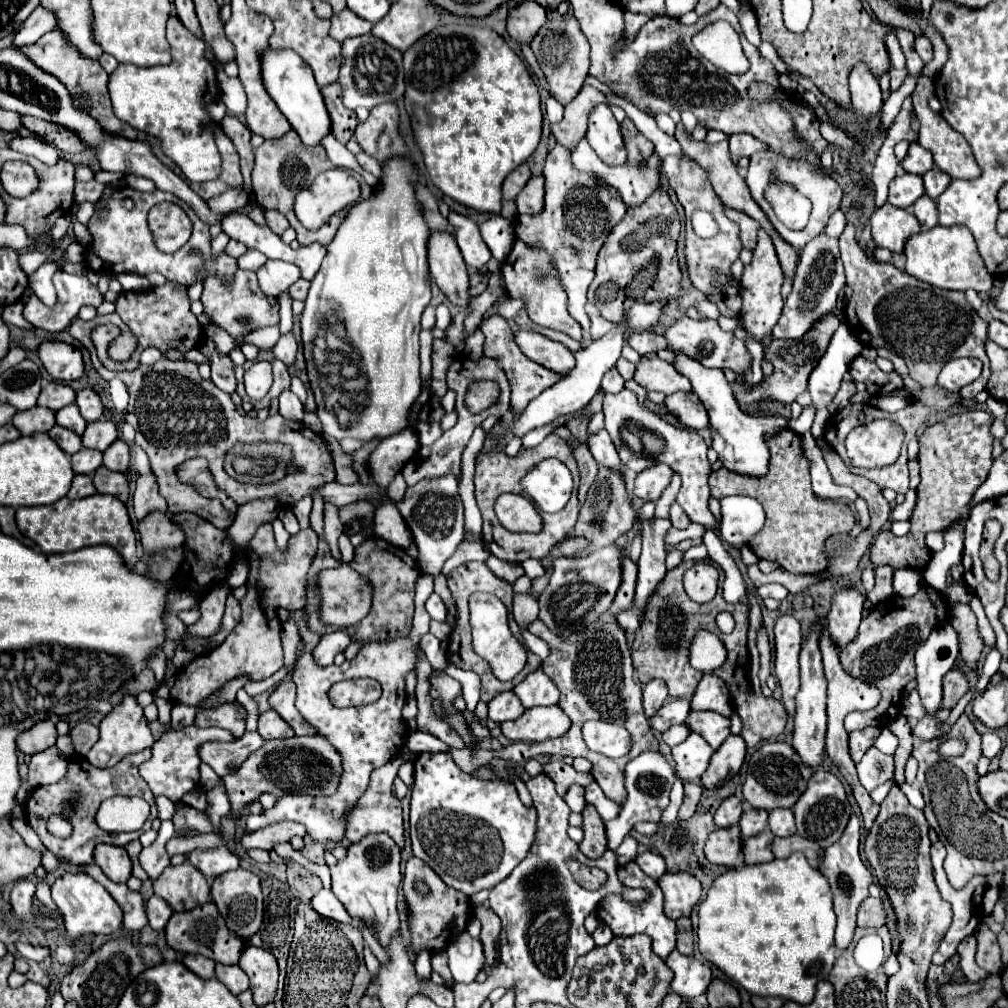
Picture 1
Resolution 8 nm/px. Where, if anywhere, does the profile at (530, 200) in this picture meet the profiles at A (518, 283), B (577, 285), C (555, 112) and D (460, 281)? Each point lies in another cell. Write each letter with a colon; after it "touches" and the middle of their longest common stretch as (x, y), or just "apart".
A: apart
B: touches (544, 194)
C: apart
D: apart

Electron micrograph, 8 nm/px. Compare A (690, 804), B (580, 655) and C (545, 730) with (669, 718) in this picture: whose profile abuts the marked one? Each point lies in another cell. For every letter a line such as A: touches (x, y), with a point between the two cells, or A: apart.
A: apart
B: touches (650, 725)
C: apart

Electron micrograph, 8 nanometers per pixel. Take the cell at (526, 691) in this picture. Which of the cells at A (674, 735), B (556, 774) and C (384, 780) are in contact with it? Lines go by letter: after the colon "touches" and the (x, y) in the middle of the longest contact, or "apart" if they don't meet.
A: apart
B: apart
C: apart

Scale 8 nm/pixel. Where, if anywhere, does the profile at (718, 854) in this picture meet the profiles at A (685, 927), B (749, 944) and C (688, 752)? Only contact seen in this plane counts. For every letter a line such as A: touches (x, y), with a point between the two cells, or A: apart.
A: apart
B: touches (736, 868)
C: apart

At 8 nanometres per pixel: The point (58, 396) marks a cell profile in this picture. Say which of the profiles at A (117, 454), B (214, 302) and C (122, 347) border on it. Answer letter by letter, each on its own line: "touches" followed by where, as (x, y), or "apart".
A: apart
B: apart
C: apart

